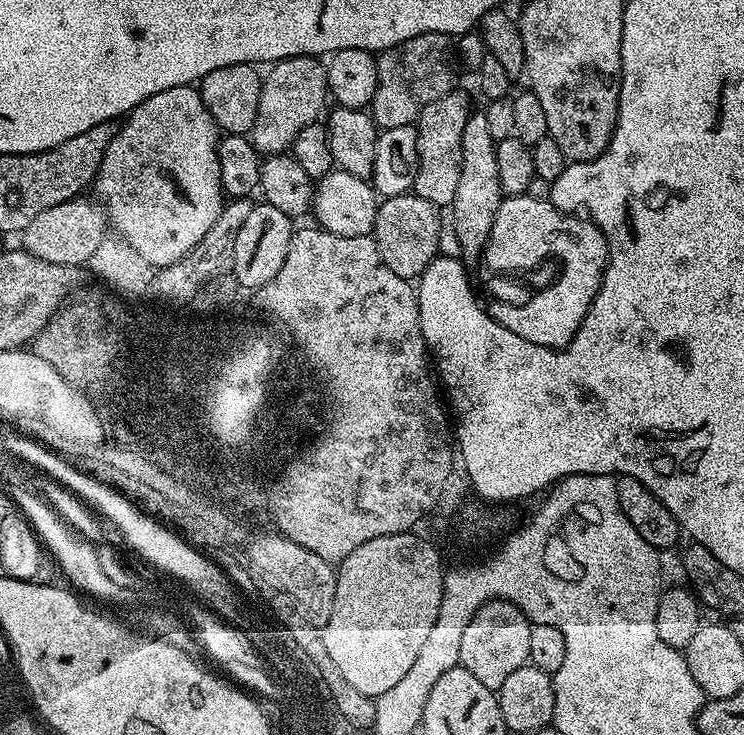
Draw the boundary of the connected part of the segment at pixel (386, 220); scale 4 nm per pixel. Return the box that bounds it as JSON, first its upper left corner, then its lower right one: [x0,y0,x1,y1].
[374,194,441,282]

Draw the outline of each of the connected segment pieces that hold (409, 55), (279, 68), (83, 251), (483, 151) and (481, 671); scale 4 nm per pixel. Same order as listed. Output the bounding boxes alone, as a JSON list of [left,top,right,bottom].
[[370,34,457,129],[250,56,330,154],[22,199,110,268],[450,111,502,257],[460,600,533,690]]

